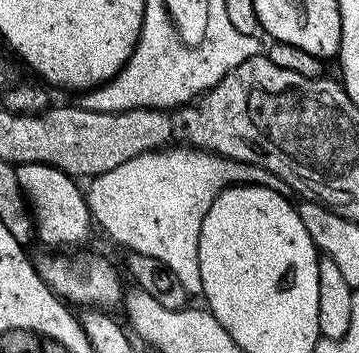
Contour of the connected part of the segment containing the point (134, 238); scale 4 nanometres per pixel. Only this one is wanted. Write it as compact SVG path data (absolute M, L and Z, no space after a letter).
M172 145L159 151L147 151L110 173L95 176L87 184L86 198L91 218L116 242L129 252L156 257L170 267L182 281L189 296L202 292L202 273L198 265L198 237L202 221L210 213L210 205L225 187L251 181L271 187L287 196L289 180L279 179L255 163L234 163L211 151L193 149L188 145Z

